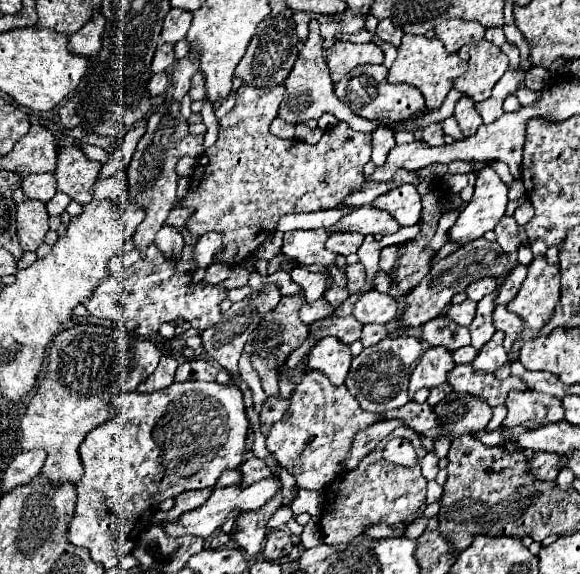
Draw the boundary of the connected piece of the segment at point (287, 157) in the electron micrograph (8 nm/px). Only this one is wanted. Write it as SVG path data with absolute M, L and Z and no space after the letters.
M241 85L237 91L235 107L219 119L219 137L209 147L195 165L191 175L191 187L177 205L193 207L195 215L187 221L187 229L191 233L207 233L219 231L225 233L221 263L243 263L253 257L253 253L263 245L267 233L273 233L279 217L287 213L303 213L303 211L319 211L337 207L351 191L359 189L363 179L363 165L371 157L371 133L357 133L347 123L337 123L333 129L325 131L321 141L315 145L307 145L299 139L279 139L271 135L269 125L277 117L279 103L283 101L285 87L265 87L257 89L253 85Z

